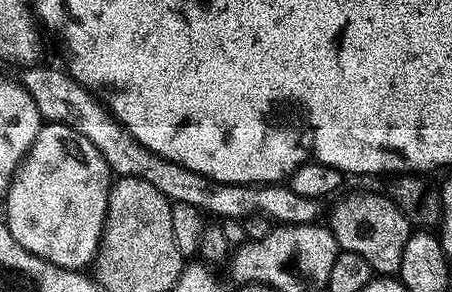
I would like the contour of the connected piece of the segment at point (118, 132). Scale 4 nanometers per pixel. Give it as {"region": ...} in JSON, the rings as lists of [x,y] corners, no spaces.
{"region":[[[35,64],[29,68],[23,69],[20,75],[20,81],[25,86],[26,91],[32,96],[32,100],[36,100],[36,108],[42,113],[46,122],[63,122],[68,124],[76,132],[80,132],[84,136],[88,136],[88,140],[92,140],[92,144],[96,144],[96,148],[100,152],[100,156],[104,156],[104,160],[110,166],[111,171],[115,175],[125,176],[127,178],[139,178],[140,180],[148,180],[148,184],[152,184],[152,188],[156,188],[170,199],[171,203],[183,202],[184,204],[192,204],[198,210],[215,214],[218,220],[245,220],[250,215],[266,215],[275,223],[284,226],[299,226],[300,224],[311,224],[318,214],[319,199],[309,198],[308,196],[300,196],[296,192],[290,190],[286,184],[235,184],[232,182],[219,182],[215,184],[211,179],[205,178],[203,174],[192,172],[188,168],[184,168],[179,162],[168,160],[164,156],[160,156],[156,152],[152,152],[140,144],[140,140],[133,138],[126,129],[122,127],[122,123],[110,113],[105,105],[102,106],[97,97],[86,87],[81,86],[73,76],[65,69],[53,70],[47,64]]]}

